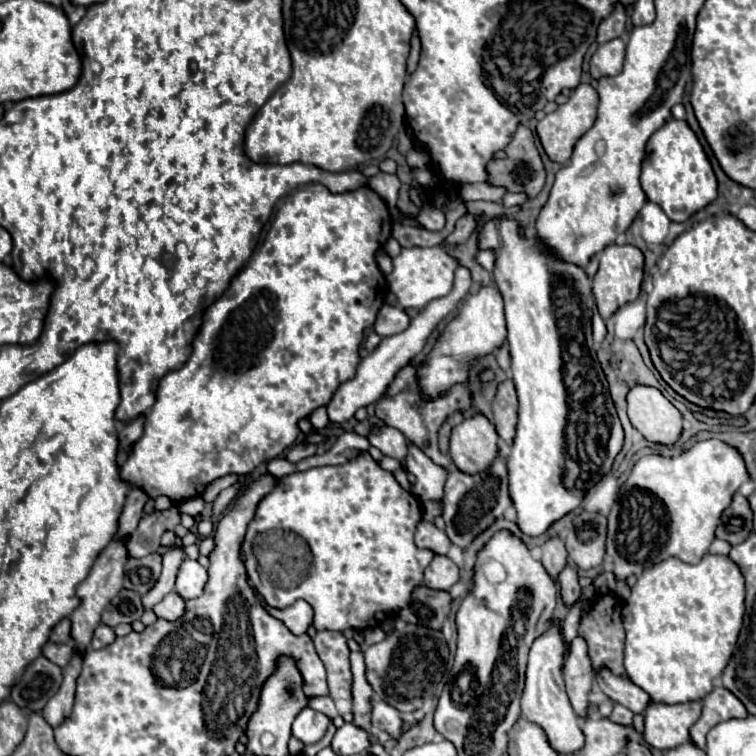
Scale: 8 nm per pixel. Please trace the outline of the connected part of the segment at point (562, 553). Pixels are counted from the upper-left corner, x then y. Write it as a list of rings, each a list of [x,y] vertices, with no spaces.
[[[548,539],[542,545],[542,565],[546,567],[548,575],[556,581],[558,575],[564,571],[568,565],[568,555],[564,549],[564,543],[560,539]]]

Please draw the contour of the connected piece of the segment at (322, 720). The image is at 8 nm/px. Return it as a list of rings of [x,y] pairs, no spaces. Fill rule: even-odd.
[[[306,707],[294,719],[292,735],[296,739],[300,739],[304,745],[310,745],[310,743],[316,743],[316,741],[320,741],[324,737],[328,725],[330,725],[330,719],[324,713]]]

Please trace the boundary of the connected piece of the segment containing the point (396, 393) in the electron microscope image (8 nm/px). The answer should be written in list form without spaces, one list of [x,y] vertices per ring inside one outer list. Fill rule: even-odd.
[[[418,361],[416,365],[408,363],[396,373],[396,379],[390,385],[388,393],[376,405],[376,417],[380,421],[384,421],[386,425],[402,431],[404,437],[412,445],[422,449],[432,461],[446,465],[446,457],[440,455],[440,451],[438,451],[438,429],[448,419],[448,415],[452,415],[454,411],[462,411],[462,413],[472,411],[472,391],[470,391],[470,383],[460,383],[460,385],[450,387],[446,393],[442,393],[442,395],[434,397],[434,399],[426,399],[426,395],[422,395],[422,385],[416,383],[416,367],[418,365],[422,367],[422,363],[424,361]]]

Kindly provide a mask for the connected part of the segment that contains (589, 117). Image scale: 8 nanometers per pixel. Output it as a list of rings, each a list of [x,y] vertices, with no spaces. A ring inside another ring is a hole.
[[[580,83],[568,103],[560,105],[554,113],[548,113],[538,125],[536,125],[536,133],[540,137],[540,143],[548,155],[550,161],[554,163],[568,163],[570,161],[570,155],[572,155],[572,149],[576,145],[576,141],[582,137],[582,133],[586,133],[592,125],[594,125],[594,119],[596,119],[596,109],[598,109],[598,93],[590,87],[590,85],[584,85]]]

